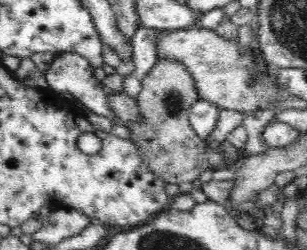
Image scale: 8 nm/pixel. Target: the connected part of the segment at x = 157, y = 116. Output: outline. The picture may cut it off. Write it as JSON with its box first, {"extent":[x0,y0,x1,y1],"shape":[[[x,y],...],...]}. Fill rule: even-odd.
{"extent":[125,59,209,188],"shape":[[[158,59],[153,66],[147,76],[141,80],[141,93],[136,99],[140,111],[140,120],[138,122],[129,122],[125,125],[130,131],[130,140],[140,149],[147,167],[152,173],[158,175],[159,179],[164,179],[167,184],[177,183],[177,185],[188,188],[191,181],[195,181],[203,171],[209,168],[209,162],[207,162],[207,156],[205,155],[206,140],[197,135],[189,119],[190,107],[200,99],[195,87],[196,83],[191,78],[187,68],[178,61]]]}

